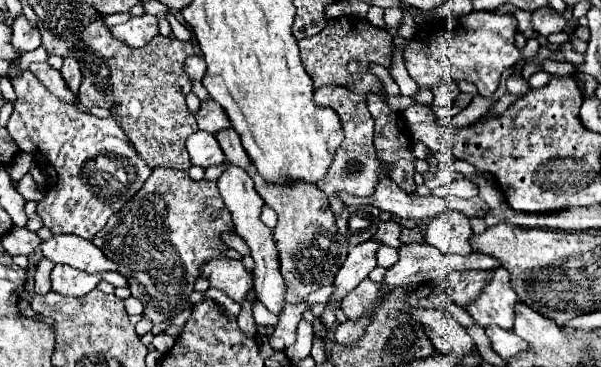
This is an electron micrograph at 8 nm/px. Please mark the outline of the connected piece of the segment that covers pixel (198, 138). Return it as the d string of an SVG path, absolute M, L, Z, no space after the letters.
M196 131L194 135L190 135L190 139L186 141L186 149L190 153L192 165L204 167L204 169L212 165L220 165L226 159L216 137L208 131Z

